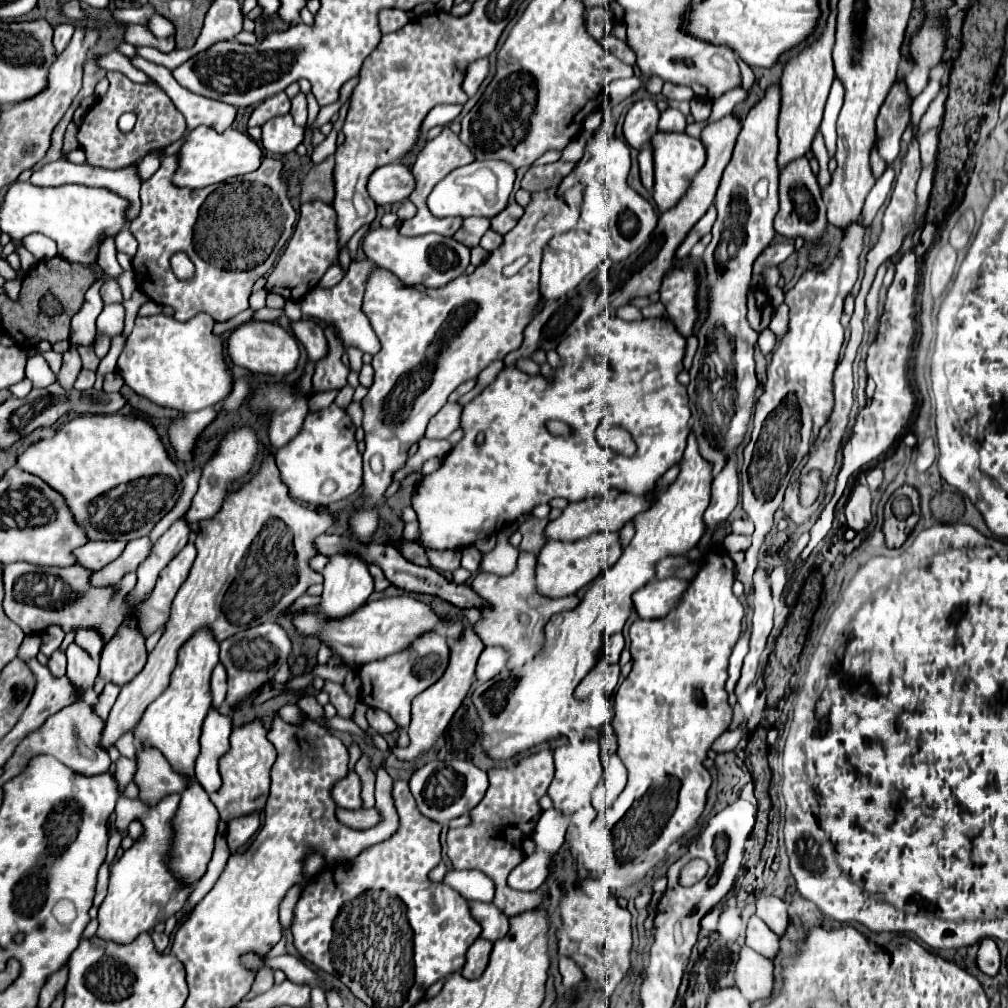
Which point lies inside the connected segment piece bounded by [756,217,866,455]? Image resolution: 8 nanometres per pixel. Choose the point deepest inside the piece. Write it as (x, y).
(803, 364)

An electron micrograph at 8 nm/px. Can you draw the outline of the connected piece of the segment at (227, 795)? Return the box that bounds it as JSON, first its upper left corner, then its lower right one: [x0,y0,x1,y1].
[210,721,276,821]

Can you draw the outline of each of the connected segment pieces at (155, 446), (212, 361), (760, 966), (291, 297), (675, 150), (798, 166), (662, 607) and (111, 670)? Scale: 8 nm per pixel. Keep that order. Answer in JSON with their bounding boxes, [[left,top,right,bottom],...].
[[18,415,182,541],[118,313,234,413],[736,947,774,1001],[266,199,338,301],[652,133,706,211],[774,159,828,243],[634,579,690,619],[100,621,146,687]]

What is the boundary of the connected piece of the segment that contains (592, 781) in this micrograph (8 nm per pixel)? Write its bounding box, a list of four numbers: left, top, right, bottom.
[548,739,602,813]

